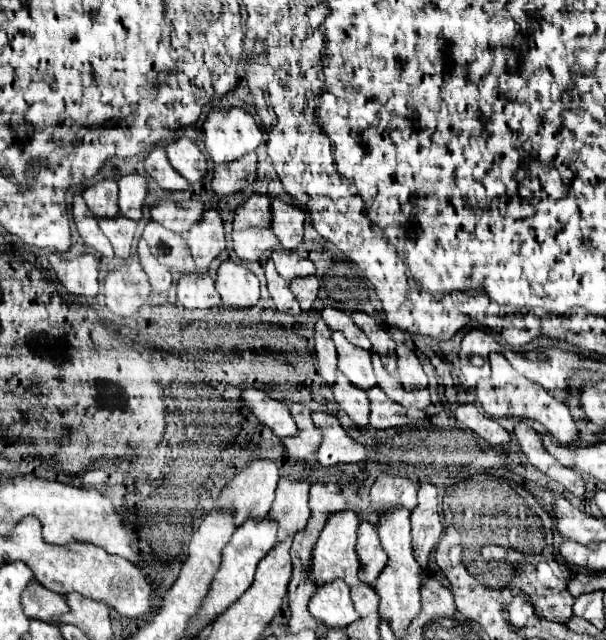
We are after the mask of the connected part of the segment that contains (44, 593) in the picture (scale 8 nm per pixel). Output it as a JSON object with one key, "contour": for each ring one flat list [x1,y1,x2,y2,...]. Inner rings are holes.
{"contour":[[33,580,25,588,25,592,21,596,21,604,23,604,23,612,29,618,37,618,37,620,43,620,49,624,55,624,53,618,67,612,67,604,61,594,45,590,41,584,37,584]]}

